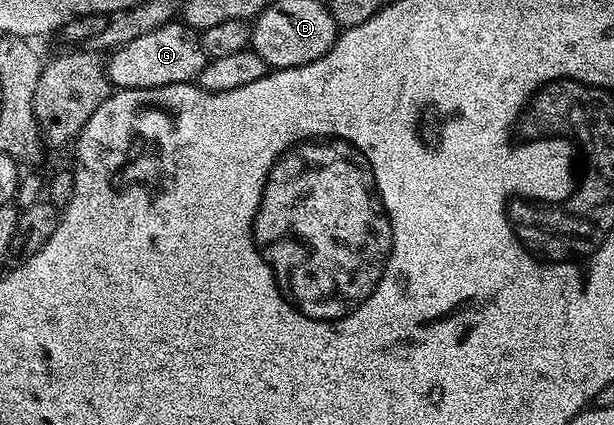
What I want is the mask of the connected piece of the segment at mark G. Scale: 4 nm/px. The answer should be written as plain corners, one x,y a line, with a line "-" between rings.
173,19
158,27
158,31
149,31
121,49
111,50
106,68
108,79
116,89
157,89
195,82
208,60
210,58
200,42
200,33
185,25
183,20

